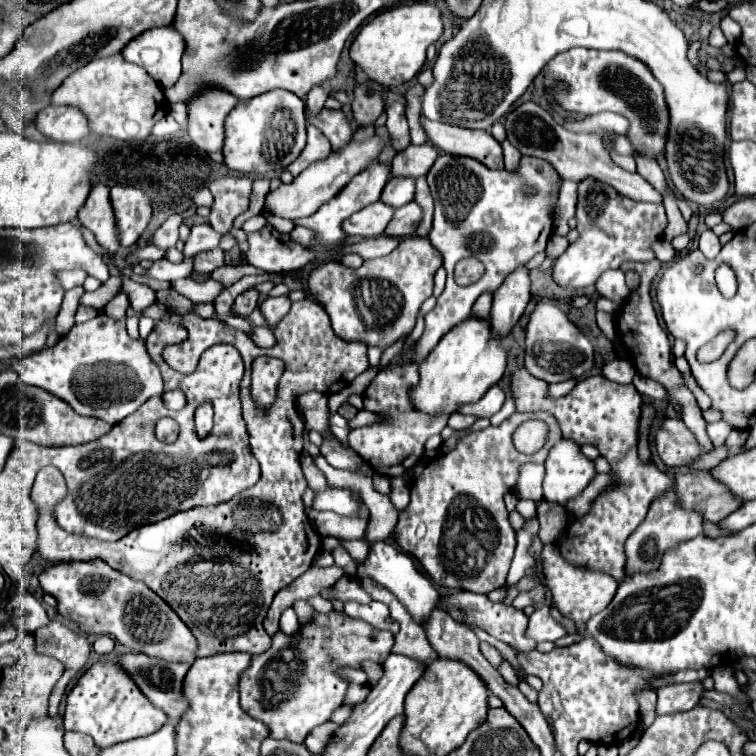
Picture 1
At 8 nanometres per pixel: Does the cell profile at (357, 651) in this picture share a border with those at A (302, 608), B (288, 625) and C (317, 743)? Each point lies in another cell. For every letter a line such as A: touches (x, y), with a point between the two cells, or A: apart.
A: touches (311, 621)
B: touches (291, 634)
C: touches (313, 728)

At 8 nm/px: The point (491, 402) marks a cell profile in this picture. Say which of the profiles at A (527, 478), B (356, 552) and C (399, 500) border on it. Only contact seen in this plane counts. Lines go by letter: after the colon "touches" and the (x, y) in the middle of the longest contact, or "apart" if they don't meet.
A: apart
B: apart
C: apart

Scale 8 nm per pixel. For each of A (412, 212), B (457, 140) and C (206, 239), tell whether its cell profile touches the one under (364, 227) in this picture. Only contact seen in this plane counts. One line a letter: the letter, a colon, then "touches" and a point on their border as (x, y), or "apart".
A: touches (388, 221)
B: apart
C: apart

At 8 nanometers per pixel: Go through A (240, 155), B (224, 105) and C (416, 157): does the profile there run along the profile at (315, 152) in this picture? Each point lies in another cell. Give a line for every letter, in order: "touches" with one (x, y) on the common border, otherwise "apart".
A: touches (301, 150)
B: apart
C: apart

